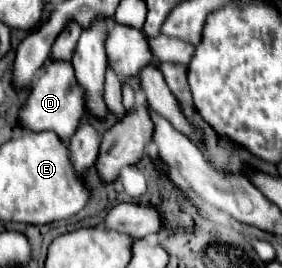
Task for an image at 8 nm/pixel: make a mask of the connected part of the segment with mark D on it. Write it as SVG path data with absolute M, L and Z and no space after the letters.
M49 60L45 74L33 84L25 106L19 112L19 120L29 130L53 130L59 138L67 140L75 134L83 118L83 88L75 80L75 70L71 62Z

